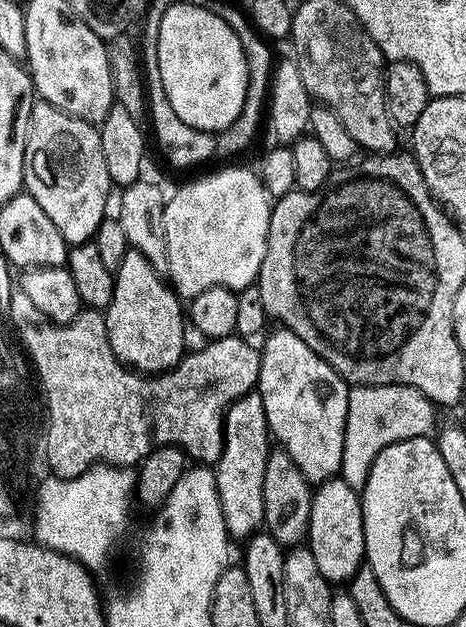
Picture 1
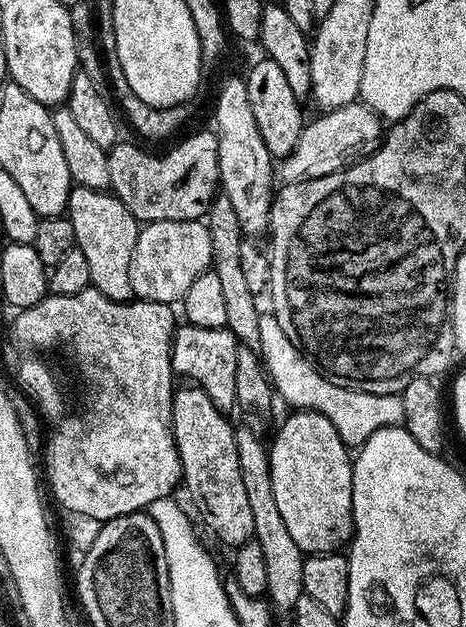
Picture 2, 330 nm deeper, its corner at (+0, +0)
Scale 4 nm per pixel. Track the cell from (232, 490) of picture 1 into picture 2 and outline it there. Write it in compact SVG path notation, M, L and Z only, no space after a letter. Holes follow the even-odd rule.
M189 324L179 325L172 339L171 364L177 375L191 374L193 381L202 387L211 402L223 412L235 407L236 387L234 374L240 371L238 364L239 341L226 326L222 328L194 327Z

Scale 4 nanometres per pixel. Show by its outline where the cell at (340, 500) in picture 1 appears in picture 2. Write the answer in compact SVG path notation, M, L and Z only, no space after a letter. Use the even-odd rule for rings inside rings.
M296 410L291 413L292 417L281 426L276 432L276 441L271 441L270 451L268 454L268 465L270 466L270 478L274 486L274 502L278 502L278 510L282 514L282 522L286 522L286 530L290 530L294 542L298 542L298 546L306 554L319 554L321 552L335 552L343 549L345 545L351 541L354 535L352 526L352 461L348 445L342 442L342 438L338 438L338 430L334 430L334 426L330 426L330 418L326 418L317 412L309 412L307 410Z

